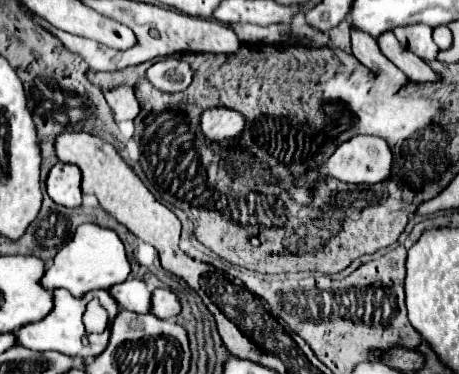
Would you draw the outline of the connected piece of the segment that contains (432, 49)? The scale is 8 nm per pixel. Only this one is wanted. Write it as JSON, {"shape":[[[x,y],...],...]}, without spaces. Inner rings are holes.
{"shape":[[[422,23],[418,25],[406,25],[406,27],[396,27],[394,29],[396,39],[400,41],[400,45],[408,51],[412,51],[414,55],[418,55],[420,59],[436,59],[438,55],[438,45],[432,41],[432,27],[426,27]]]}

